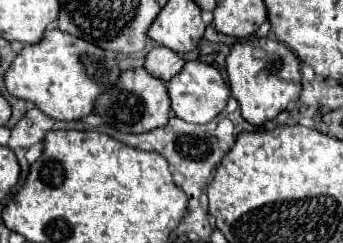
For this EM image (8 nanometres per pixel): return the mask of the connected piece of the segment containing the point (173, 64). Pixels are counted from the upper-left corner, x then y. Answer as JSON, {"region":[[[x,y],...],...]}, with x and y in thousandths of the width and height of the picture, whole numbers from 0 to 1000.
{"region":[[[481,189],[446,198],[423,239],[423,280],[446,313],[458,313],[481,337],[493,337],[504,313],[516,313],[534,288],[534,272],[539,272],[539,239]]]}

